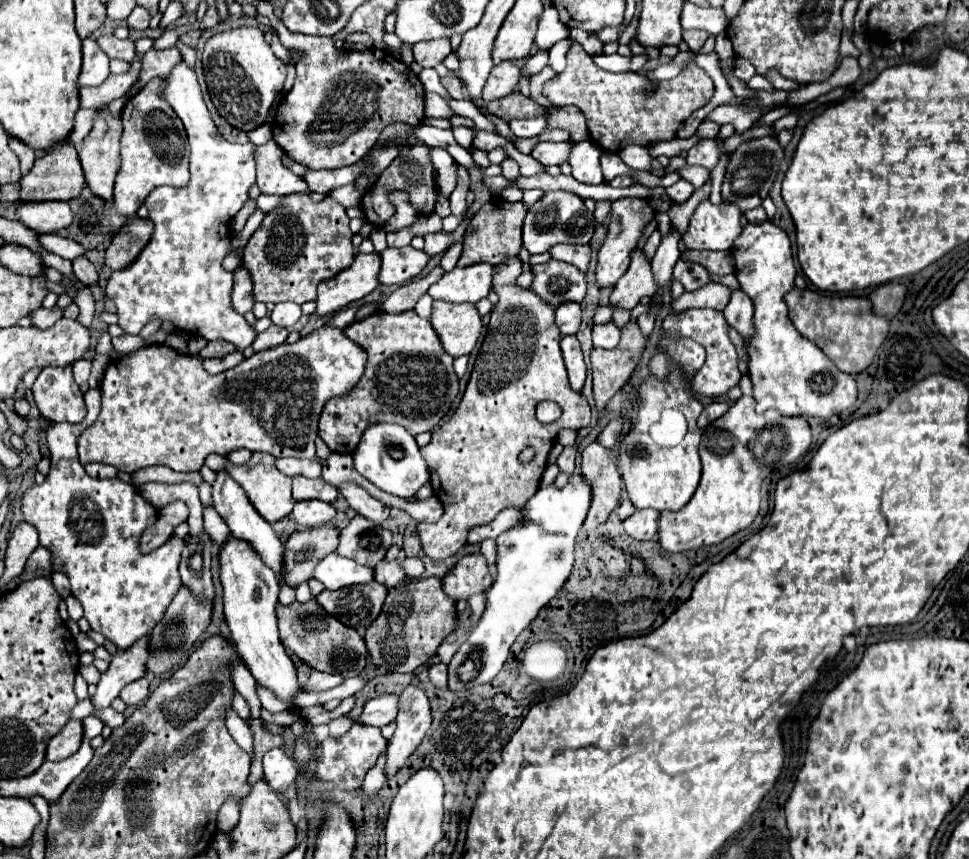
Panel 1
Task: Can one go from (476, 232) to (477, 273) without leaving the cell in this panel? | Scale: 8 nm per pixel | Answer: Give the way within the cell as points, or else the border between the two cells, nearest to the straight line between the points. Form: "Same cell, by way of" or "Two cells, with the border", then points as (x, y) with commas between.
Two cells, with the border (457, 265), (459, 267), (466, 267), (471, 266), (472, 264), (488, 263), (491, 264), (494, 268)

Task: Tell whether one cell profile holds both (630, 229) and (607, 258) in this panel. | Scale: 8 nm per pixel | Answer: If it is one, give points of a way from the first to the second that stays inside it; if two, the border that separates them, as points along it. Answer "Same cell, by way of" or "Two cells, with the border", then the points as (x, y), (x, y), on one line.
Same cell, by way of (618, 243)

